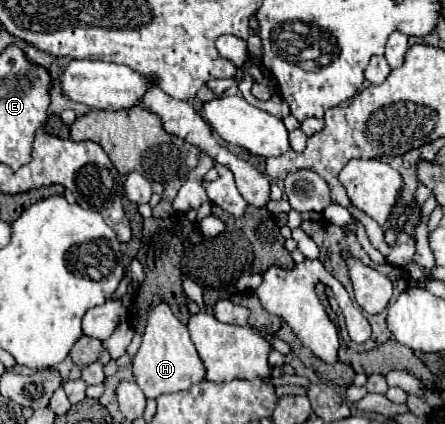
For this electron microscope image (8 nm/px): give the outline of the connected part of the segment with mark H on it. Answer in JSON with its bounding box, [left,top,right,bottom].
[133,302,205,398]

